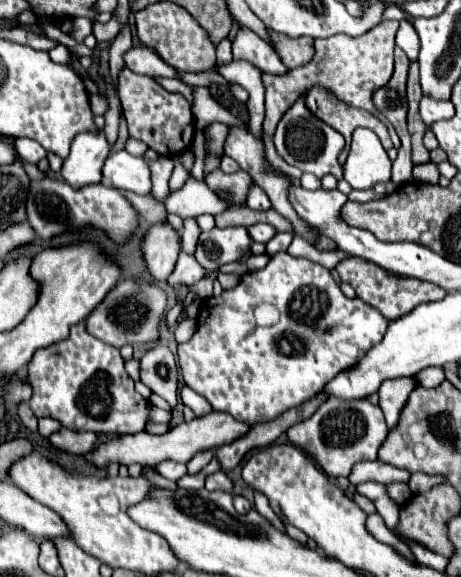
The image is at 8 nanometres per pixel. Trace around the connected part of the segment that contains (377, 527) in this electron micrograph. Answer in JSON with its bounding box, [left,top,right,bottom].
[366,512,416,561]

